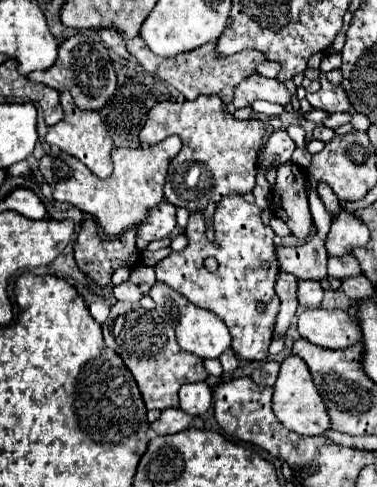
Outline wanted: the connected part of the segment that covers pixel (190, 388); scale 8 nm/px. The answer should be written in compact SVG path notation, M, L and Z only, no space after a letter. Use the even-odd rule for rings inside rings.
M186 383L180 389L180 409L188 415L202 415L212 405L212 391L208 383Z

